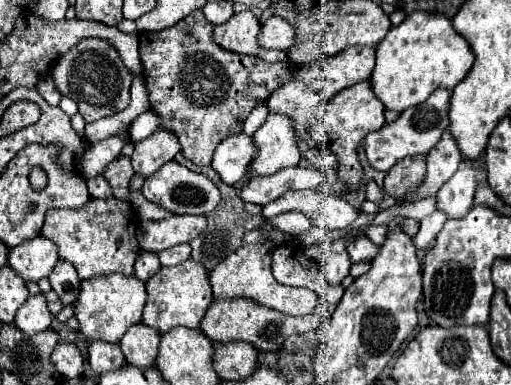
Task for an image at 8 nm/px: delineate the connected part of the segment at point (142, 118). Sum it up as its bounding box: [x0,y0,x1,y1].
[129,112,157,142]

